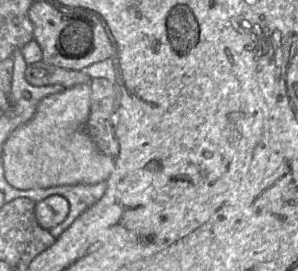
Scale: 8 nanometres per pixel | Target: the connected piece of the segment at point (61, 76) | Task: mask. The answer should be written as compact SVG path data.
M43 60L28 64L25 78L32 85L62 85L65 89L91 83L92 80L84 70L60 68Z

